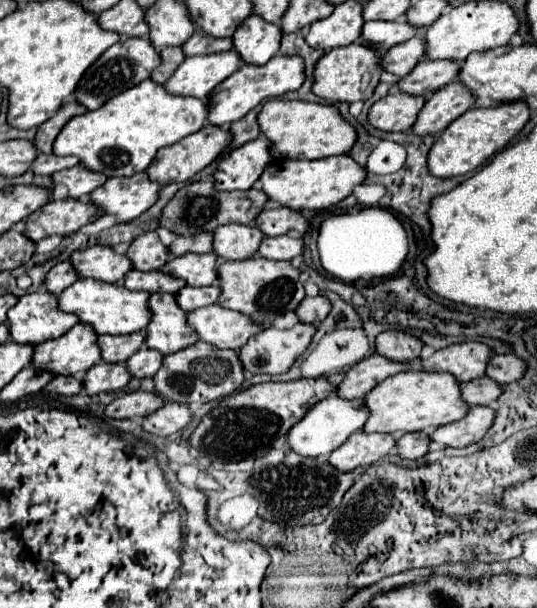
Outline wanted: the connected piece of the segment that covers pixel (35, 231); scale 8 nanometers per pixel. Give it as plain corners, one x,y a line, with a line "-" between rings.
51,199
33,215
27,217
25,237
37,243
49,235
73,235
79,227
91,223
97,215
97,209
91,203
81,203
77,199

